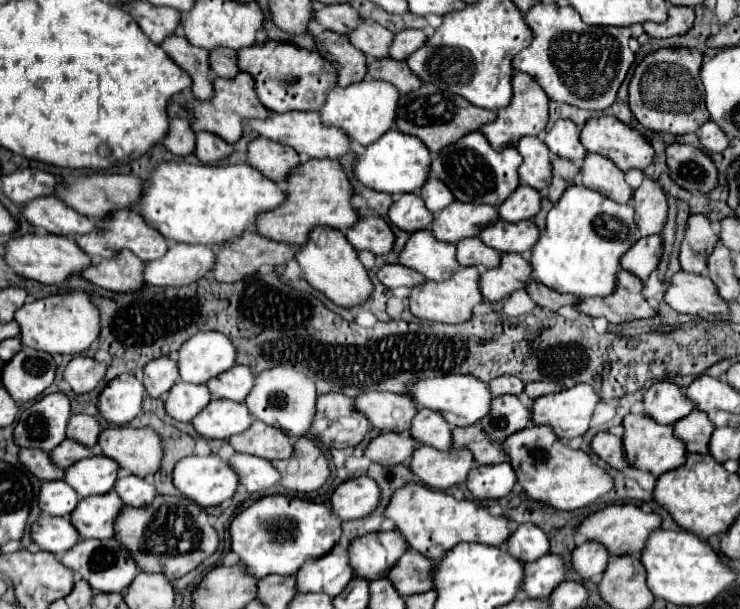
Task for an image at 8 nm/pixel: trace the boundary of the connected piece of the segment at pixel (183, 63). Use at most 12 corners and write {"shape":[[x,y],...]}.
{"shape":[[177,34],[161,48],[193,78],[191,92],[211,100],[209,52]]}

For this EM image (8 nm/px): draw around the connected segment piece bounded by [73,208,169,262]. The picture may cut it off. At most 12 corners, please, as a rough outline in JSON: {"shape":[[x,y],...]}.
{"shape":[[135,208],[97,222],[101,232],[73,236],[93,258],[131,250],[157,260],[167,238]]}

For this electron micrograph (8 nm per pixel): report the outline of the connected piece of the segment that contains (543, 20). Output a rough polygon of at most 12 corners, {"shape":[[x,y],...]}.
{"shape":[[535,4],[515,70],[555,102],[613,104],[631,30],[589,26],[573,6]]}

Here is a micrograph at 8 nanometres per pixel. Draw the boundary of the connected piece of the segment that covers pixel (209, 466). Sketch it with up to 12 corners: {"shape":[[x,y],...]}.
{"shape":[[215,454],[185,456],[173,484],[209,508],[231,500],[239,478]]}

